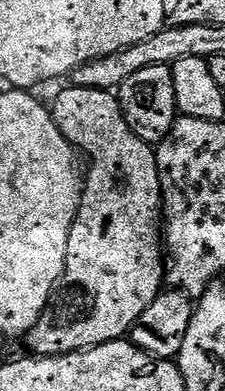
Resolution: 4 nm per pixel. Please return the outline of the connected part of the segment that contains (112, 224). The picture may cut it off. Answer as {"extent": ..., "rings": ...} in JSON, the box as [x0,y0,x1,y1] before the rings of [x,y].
{"extent":[26,86,166,357],"rings":[[[67,86],[56,96],[56,101],[50,104],[50,111],[54,122],[62,130],[62,134],[72,144],[73,148],[84,152],[92,159],[92,170],[87,172],[82,184],[80,194],[80,209],[74,218],[74,226],[70,230],[70,242],[66,250],[66,262],[64,263],[64,275],[61,276],[59,285],[48,301],[48,309],[40,315],[38,322],[26,333],[28,339],[27,350],[33,357],[60,356],[76,351],[86,351],[87,348],[97,347],[99,344],[108,343],[111,340],[123,340],[131,333],[132,328],[142,318],[146,306],[158,299],[166,284],[166,248],[162,243],[162,201],[160,198],[160,179],[158,178],[158,166],[156,165],[156,153],[153,145],[147,144],[126,122],[126,118],[120,109],[120,101],[112,92],[102,90],[90,90],[89,88],[77,88]]]}

